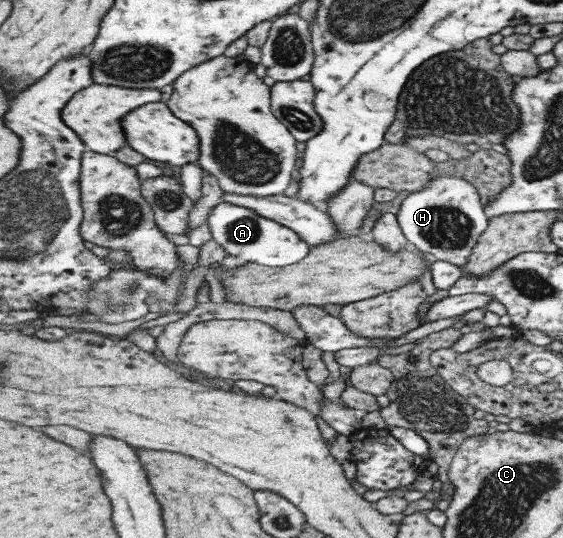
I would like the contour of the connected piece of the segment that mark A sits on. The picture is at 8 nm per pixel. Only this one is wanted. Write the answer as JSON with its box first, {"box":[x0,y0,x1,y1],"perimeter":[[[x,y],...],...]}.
{"box":[208,202,312,267],"perimeter":[[[230,202],[219,204],[208,220],[213,239],[217,241],[228,254],[242,259],[245,263],[257,263],[268,267],[290,267],[301,263],[312,248],[310,244],[279,221],[260,216],[251,208],[244,208]]]}

